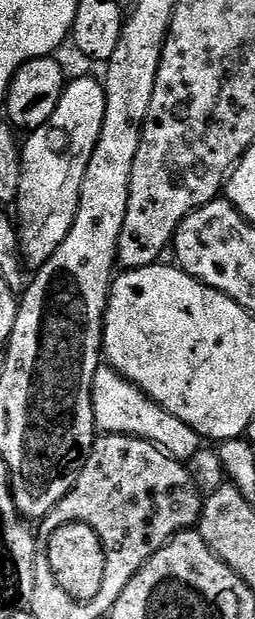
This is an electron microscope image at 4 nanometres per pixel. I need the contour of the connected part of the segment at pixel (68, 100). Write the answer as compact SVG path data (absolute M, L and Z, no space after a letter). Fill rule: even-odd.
M78 77L65 82L62 98L59 99L56 109L40 128L33 130L30 137L25 138L21 146L22 174L20 187L16 198L18 205L17 220L20 222L22 234L22 255L27 266L42 265L64 243L72 223L76 219L76 211L80 203L80 183L84 183L84 171L88 171L88 159L92 159L92 151L100 139L100 127L104 127L104 107L106 106L106 87L101 80L94 77Z

